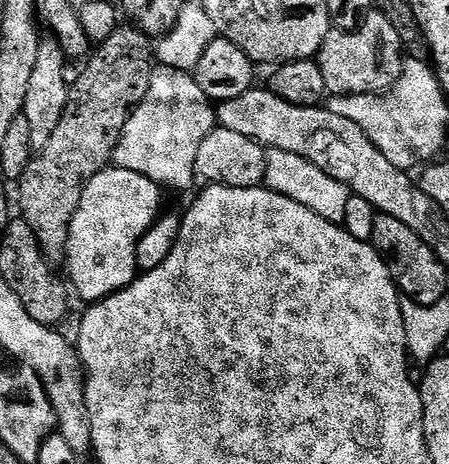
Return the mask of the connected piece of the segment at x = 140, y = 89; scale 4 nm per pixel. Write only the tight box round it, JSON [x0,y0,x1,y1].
[19,26,155,262]

